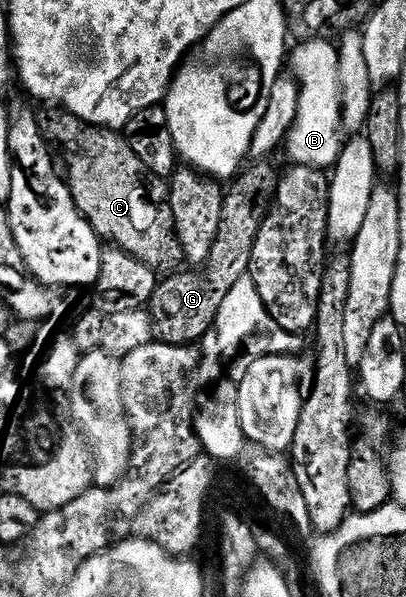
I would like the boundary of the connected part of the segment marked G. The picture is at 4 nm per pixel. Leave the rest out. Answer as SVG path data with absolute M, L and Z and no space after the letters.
M268 161L249 162L223 188L218 231L210 244L208 259L202 266L199 269L177 270L175 273L165 274L168 276L165 279L163 276L157 282L154 293L146 304L157 340L176 344L195 344L200 341L207 333L208 326L217 322L222 301L234 281L248 274L250 249L254 245L258 225L264 220L272 202L272 194L276 191L277 168L272 168L266 162Z

